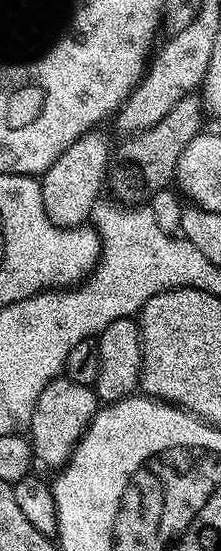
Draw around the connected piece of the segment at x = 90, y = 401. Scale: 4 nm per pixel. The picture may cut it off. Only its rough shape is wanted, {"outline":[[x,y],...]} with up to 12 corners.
{"outline":[[49,381],[29,424],[36,460],[66,465],[100,406],[94,387]]}

